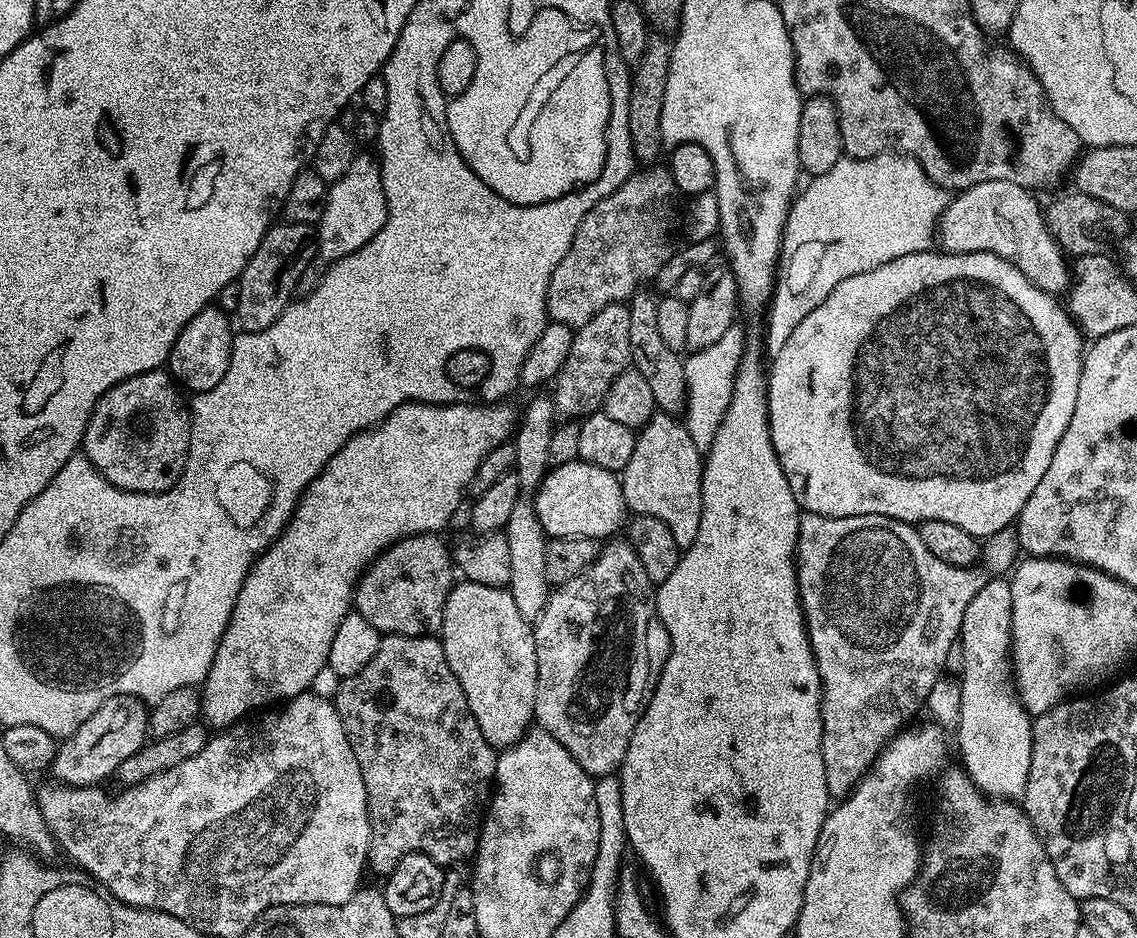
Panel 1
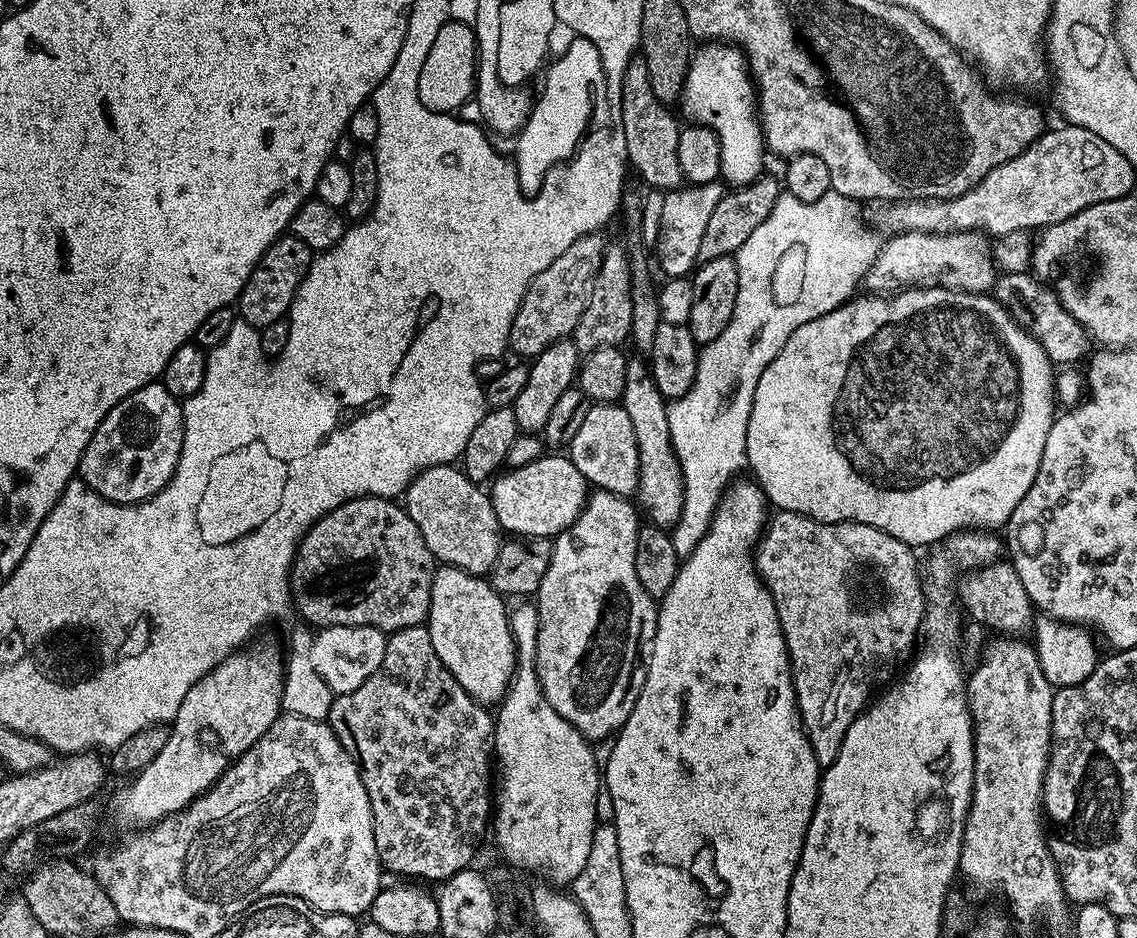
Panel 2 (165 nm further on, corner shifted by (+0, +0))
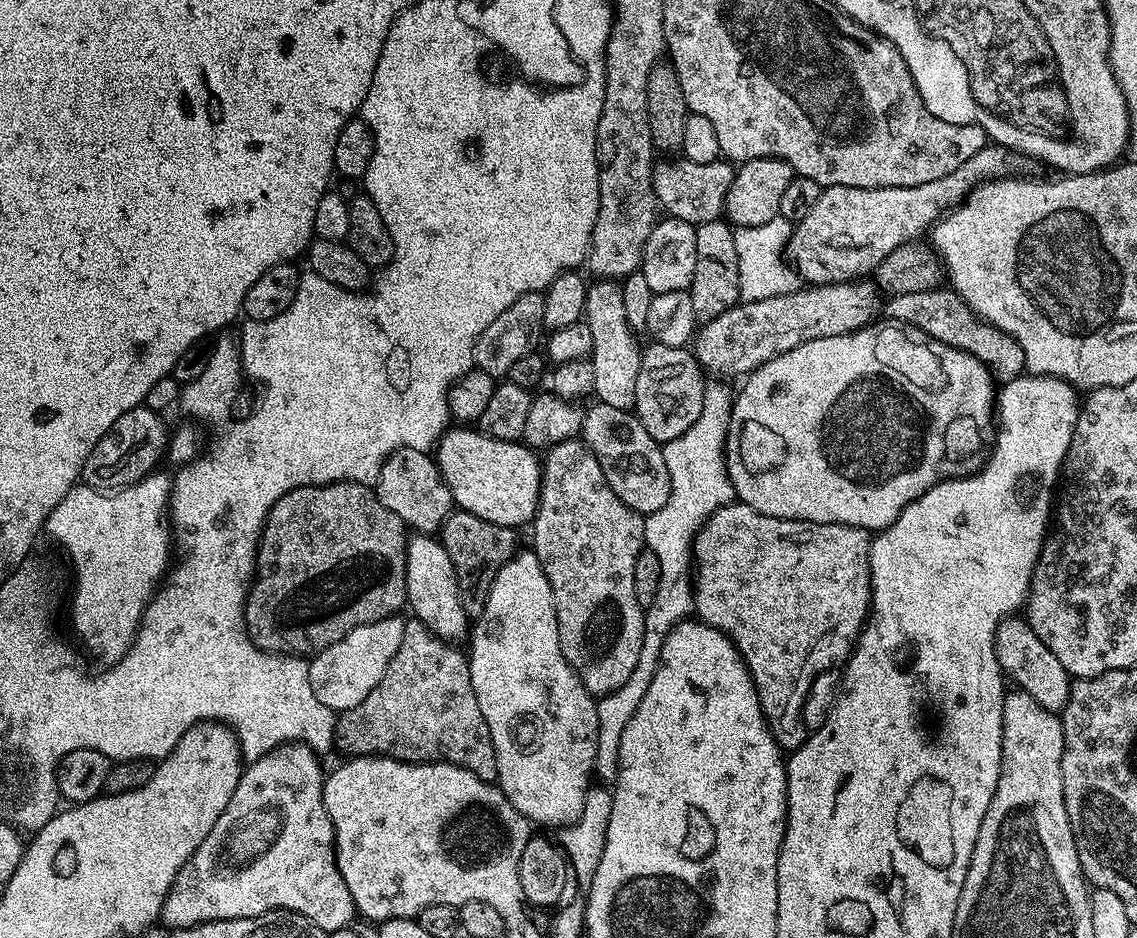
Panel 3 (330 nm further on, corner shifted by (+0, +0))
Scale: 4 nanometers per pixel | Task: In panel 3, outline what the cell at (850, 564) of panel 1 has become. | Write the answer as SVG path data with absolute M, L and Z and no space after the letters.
M734 502L727 508L720 508L712 516L707 528L701 533L696 543L696 556L698 559L698 573L694 580L694 608L705 621L719 626L725 633L731 635L738 645L741 655L752 671L756 682L756 689L760 694L760 704L764 707L764 716L772 729L772 736L776 743L784 750L800 748L808 739L809 729L804 729L800 715L804 712L804 703L808 700L808 691L812 683L823 672L831 670L835 664L843 665L852 655L854 645L860 638L862 629L870 615L870 605L873 603L873 572L872 547L873 537L867 528L851 528L845 524L815 524L805 520L783 520L770 518L766 514L758 514L750 506Z

